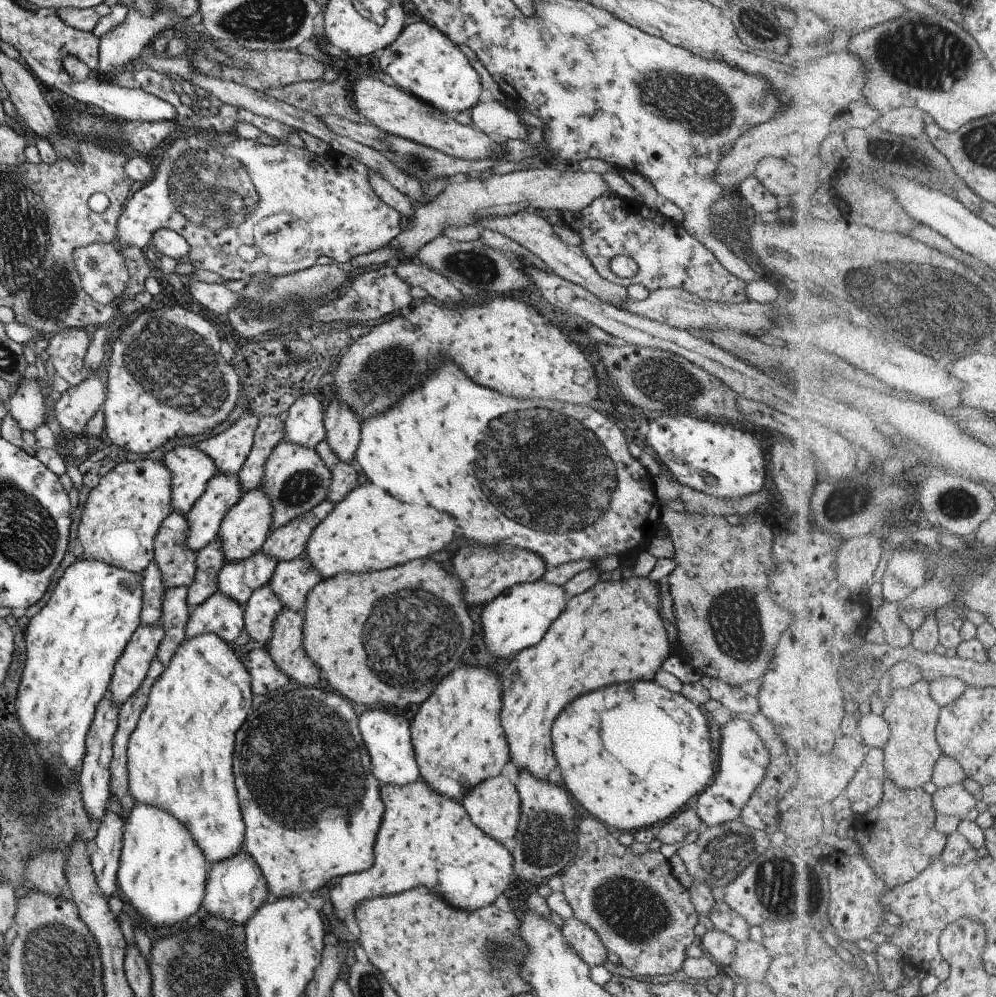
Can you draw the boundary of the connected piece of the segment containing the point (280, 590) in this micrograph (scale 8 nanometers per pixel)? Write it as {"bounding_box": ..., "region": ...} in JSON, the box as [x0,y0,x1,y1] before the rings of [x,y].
{"bounding_box":[268,555,321,612],"region":[[[301,555],[288,561],[277,561],[268,585],[282,602],[282,608],[301,612],[307,593],[321,579],[309,559]]]}

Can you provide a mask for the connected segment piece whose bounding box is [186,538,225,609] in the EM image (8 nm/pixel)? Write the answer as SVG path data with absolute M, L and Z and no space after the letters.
M219 538L202 546L197 551L194 563L195 574L186 590L186 603L189 609L201 604L218 589L217 575L225 563Z

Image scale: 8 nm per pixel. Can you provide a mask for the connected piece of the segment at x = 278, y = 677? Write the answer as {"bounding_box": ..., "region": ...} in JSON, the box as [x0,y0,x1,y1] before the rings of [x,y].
{"bounding_box":[241,648,290,694],"region":[[[266,648],[252,649],[241,657],[243,666],[250,676],[252,694],[267,694],[283,688],[290,678],[273,662]]]}

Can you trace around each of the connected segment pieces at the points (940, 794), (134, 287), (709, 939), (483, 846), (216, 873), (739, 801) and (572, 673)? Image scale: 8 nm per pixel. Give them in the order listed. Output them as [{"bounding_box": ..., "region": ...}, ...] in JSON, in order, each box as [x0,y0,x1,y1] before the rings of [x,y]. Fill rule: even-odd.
[{"bounding_box":[933,783,977,819],"region":[[[961,783],[947,788],[937,788],[933,795],[937,814],[958,816],[961,819],[966,818],[966,814],[969,814],[977,804],[973,794],[969,794]]]},{"bounding_box":[119,245,149,300],"region":[[[125,245],[120,250],[120,255],[124,260],[125,268],[127,269],[129,278],[127,279],[124,291],[121,291],[119,300],[132,300],[133,296],[138,292],[143,292],[143,281],[149,275],[146,258],[143,249],[138,249],[136,246]]]},{"bounding_box":[697,927,735,972],"region":[[[711,927],[705,930],[697,943],[703,953],[709,955],[722,972],[728,972],[735,948],[735,941],[729,934]]]},{"bounding_box":[329,779,513,918],"region":[[[417,779],[408,785],[380,784],[384,811],[373,845],[371,868],[359,874],[343,876],[329,898],[337,918],[363,898],[389,896],[413,886],[429,886],[455,908],[471,912],[491,905],[510,886],[513,857],[505,847],[479,830],[469,818],[463,805],[429,788]],[[445,884],[445,892],[441,892]]]},{"bounding_box":[201,848,273,924],"region":[[[243,848],[225,860],[209,864],[201,905],[205,906],[205,910],[209,909],[214,917],[244,924],[258,906],[271,900],[273,897],[257,863]]]},{"bounding_box":[691,706,769,827],"region":[[[724,706],[708,713],[712,720],[719,724],[727,724],[721,728],[721,746],[717,754],[717,772],[713,774],[713,782],[710,782],[691,803],[703,827],[739,818],[741,808],[758,787],[769,764],[769,754],[760,736],[749,725],[749,716],[737,716],[739,718],[735,718],[735,715]]]},{"bounding_box":[501,573,670,779],"region":[[[630,573],[617,581],[597,581],[585,592],[566,599],[561,614],[542,634],[541,640],[533,646],[520,650],[501,670],[503,684],[503,706],[501,726],[508,744],[510,760],[518,772],[528,770],[535,778],[546,779],[549,770],[556,765],[552,751],[550,728],[557,712],[571,702],[575,696],[593,692],[597,688],[631,682],[631,680],[651,681],[662,662],[669,656],[670,643],[660,609],[660,594],[657,584],[647,577],[637,577]]]}]

